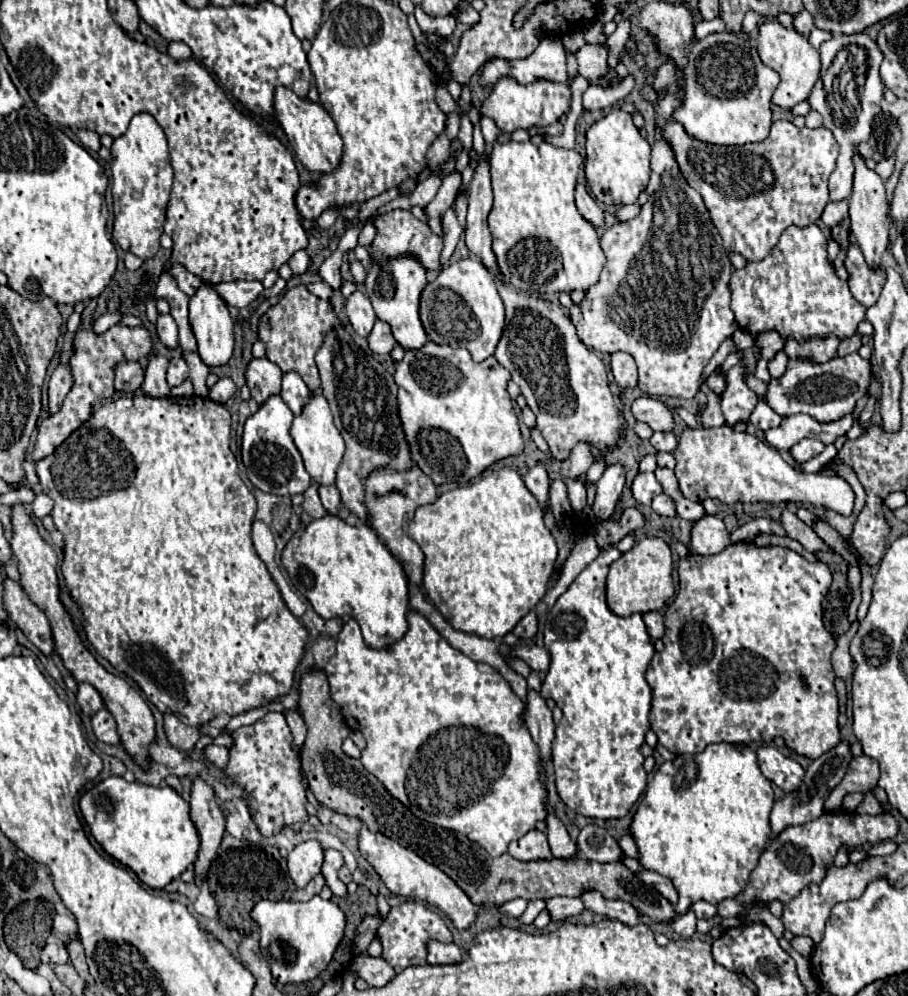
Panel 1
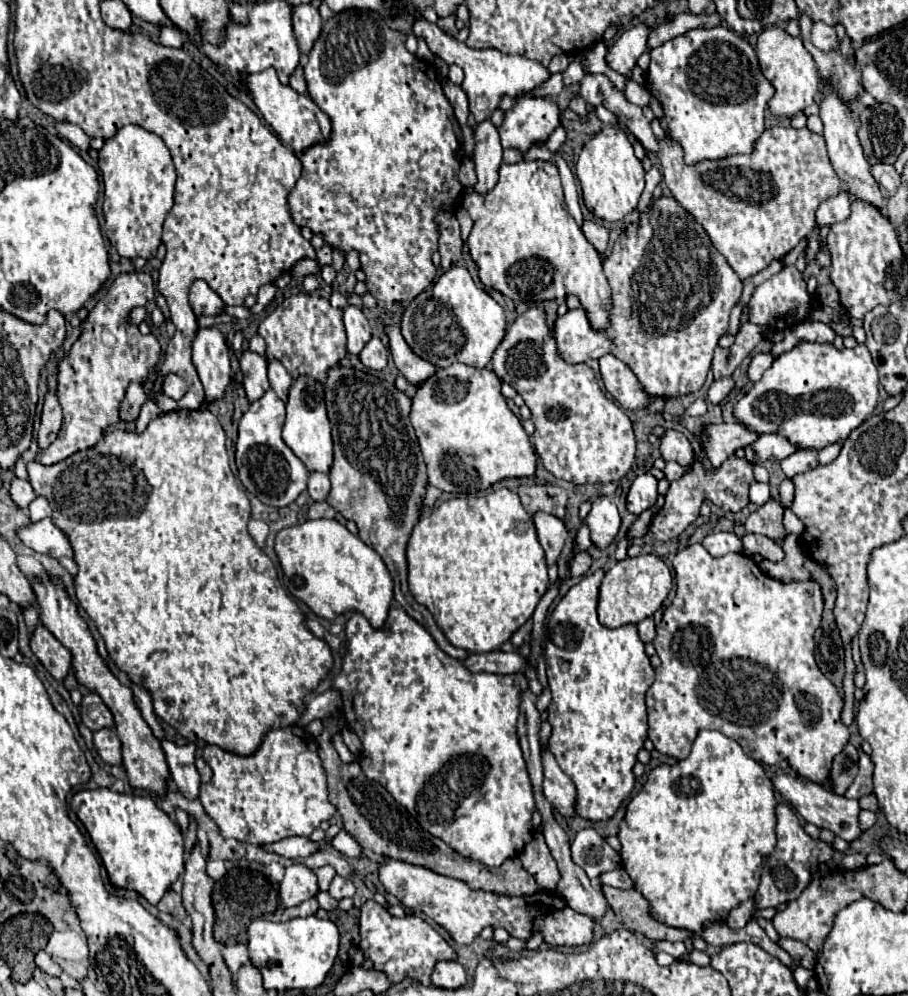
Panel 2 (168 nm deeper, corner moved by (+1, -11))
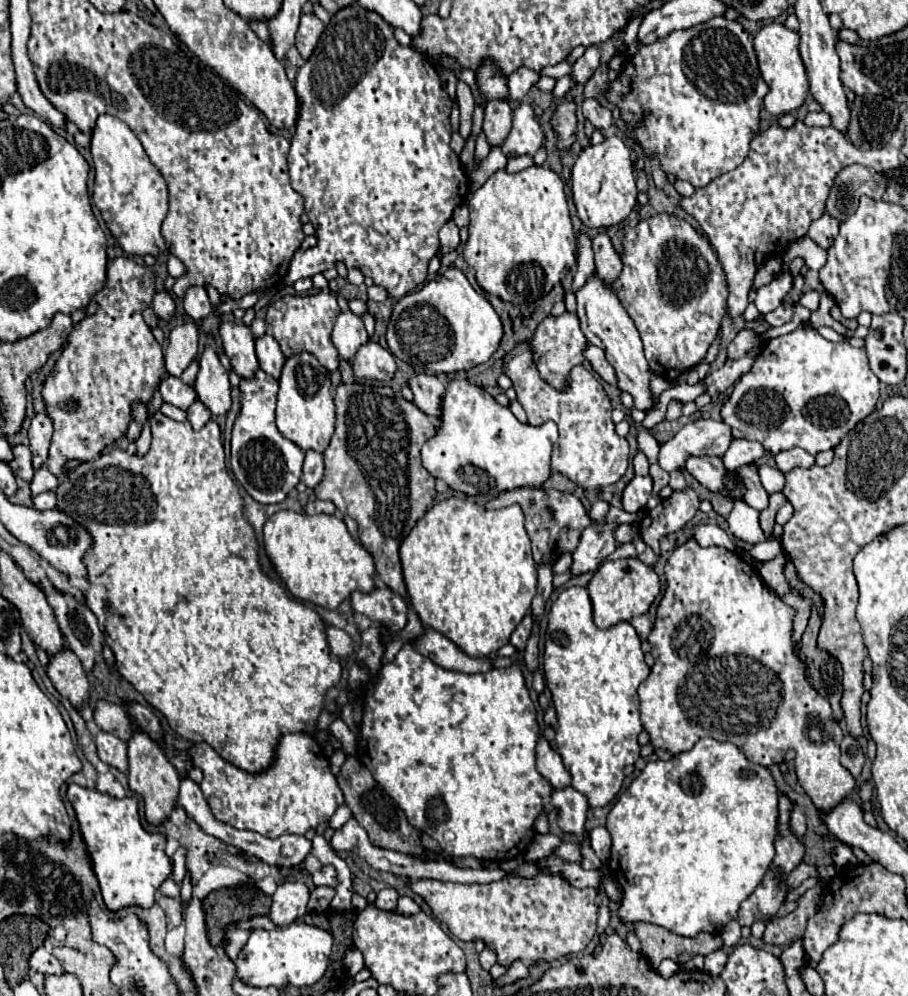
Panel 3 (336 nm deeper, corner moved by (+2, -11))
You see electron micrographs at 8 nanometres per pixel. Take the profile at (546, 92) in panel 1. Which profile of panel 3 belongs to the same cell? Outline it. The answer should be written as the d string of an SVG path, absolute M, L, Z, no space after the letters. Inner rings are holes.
M521 103L519 109L513 111L513 127L503 141L501 149L507 157L515 155L535 155L543 145L543 131L535 119L533 109L527 103Z

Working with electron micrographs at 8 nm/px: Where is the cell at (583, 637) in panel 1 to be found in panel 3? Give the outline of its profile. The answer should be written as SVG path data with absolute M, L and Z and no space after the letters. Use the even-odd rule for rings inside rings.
M585 587L565 589L549 611L549 633L545 635L543 673L547 687L553 693L553 705L557 711L557 749L569 769L573 783L571 787L583 793L591 807L603 807L615 799L623 785L623 767L633 765L639 759L637 735L643 731L639 719L639 697L637 687L647 679L649 667L643 661L639 637L631 623L621 621L621 627L597 629L591 615L591 599Z

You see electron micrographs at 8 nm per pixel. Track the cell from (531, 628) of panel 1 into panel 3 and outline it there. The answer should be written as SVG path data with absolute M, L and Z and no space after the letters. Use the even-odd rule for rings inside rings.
M525 615L523 621L521 621L521 623L515 627L515 631L511 633L509 643L511 643L513 647L517 647L519 651L523 651L523 649L527 647L527 639L529 639L529 635L531 635L531 629L533 629L533 619L531 619L531 615Z

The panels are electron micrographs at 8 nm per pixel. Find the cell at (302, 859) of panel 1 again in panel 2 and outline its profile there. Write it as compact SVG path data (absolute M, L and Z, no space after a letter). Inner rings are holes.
M292 863L286 867L286 875L280 883L280 899L284 907L296 907L298 903L318 893L316 873L304 863Z

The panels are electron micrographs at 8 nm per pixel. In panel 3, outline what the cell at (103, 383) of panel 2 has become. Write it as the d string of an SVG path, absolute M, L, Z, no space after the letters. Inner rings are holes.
M115 257L107 267L107 285L95 295L99 303L99 311L91 317L79 321L71 335L69 343L65 345L61 357L57 359L53 371L47 375L43 383L43 403L45 413L53 421L53 441L49 449L47 467L57 477L65 477L65 463L77 459L81 463L93 461L101 455L107 445L113 445L117 439L127 435L127 427L133 419L133 405L135 403L149 403L161 379L169 373L163 361L163 349L155 341L151 329L143 321L143 311L151 305L155 293L155 275L147 265L137 265L133 259Z

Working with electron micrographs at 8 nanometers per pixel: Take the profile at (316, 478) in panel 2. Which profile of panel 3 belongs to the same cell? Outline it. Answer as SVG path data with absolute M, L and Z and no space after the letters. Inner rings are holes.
M313 449L305 451L305 463L303 463L303 475L301 475L303 483L313 489L321 481L321 475L323 475L323 455Z

